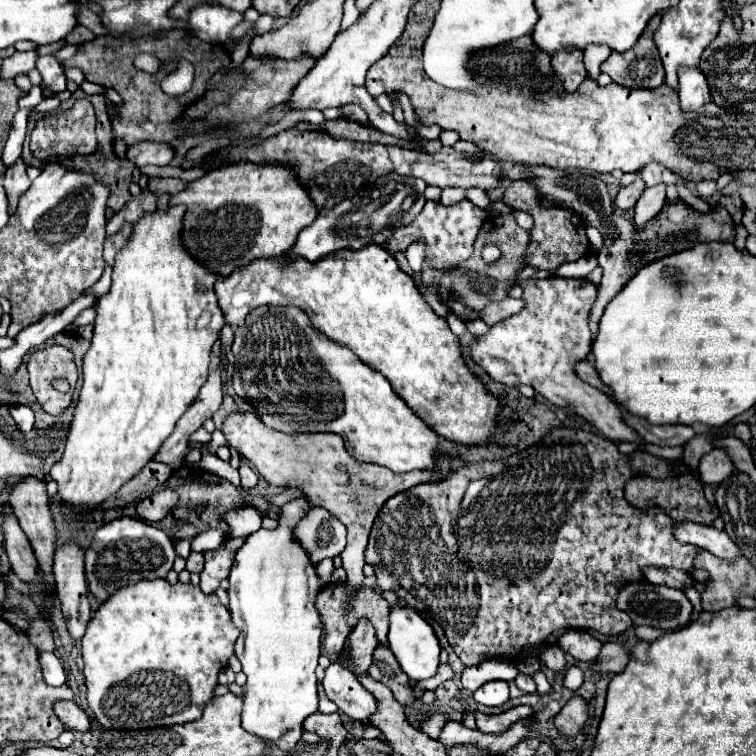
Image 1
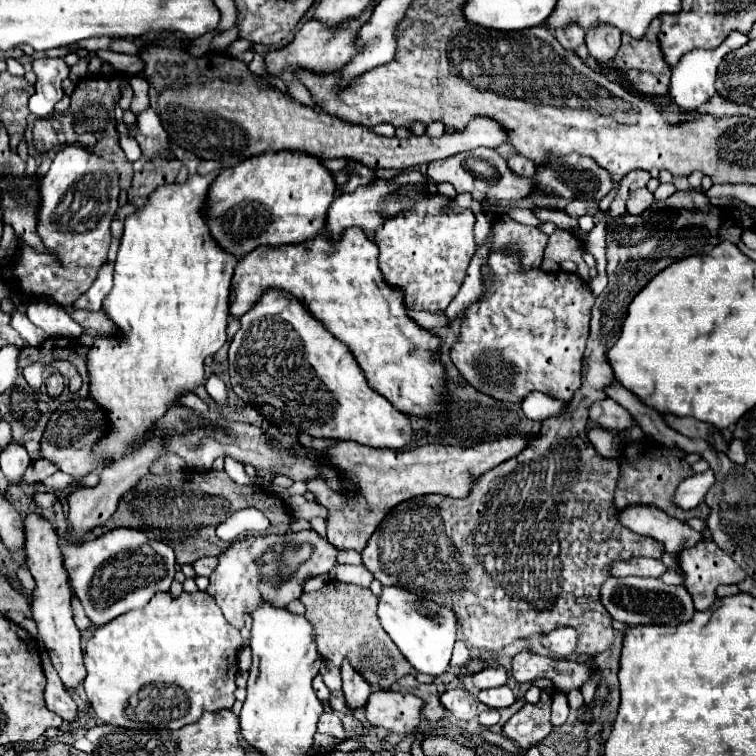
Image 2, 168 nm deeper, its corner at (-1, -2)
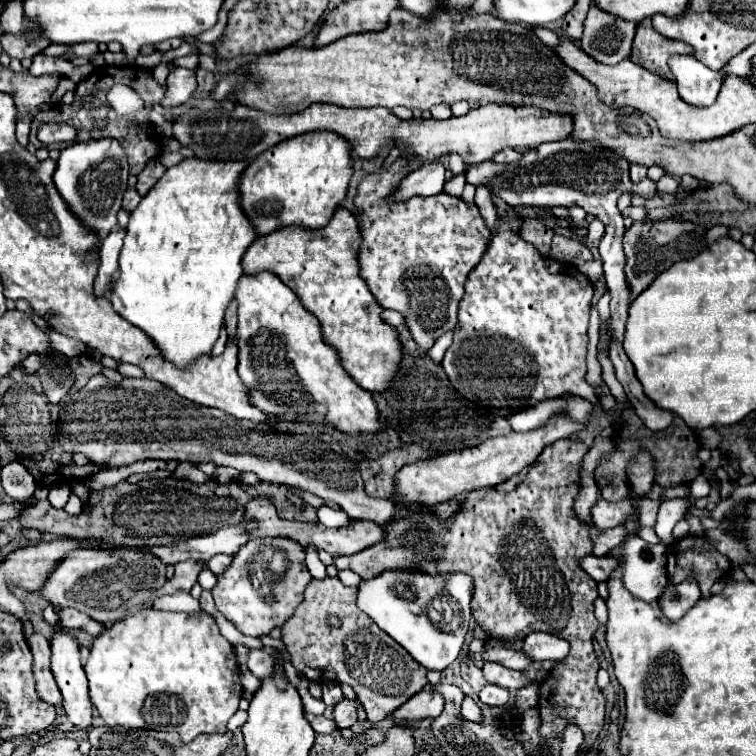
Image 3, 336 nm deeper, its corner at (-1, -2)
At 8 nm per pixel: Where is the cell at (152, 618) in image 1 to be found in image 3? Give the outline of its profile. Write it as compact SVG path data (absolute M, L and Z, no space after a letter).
M142 609L118 623L114 623L110 629L104 629L92 649L90 649L90 657L88 663L84 667L86 677L90 681L90 699L94 703L94 707L98 709L98 715L102 717L102 721L108 727L126 727L126 729L156 729L156 731L176 731L182 737L182 743L190 743L194 737L202 735L202 733L226 733L226 723L230 721L230 717L238 711L238 703L242 699L242 685L240 685L240 669L238 669L238 661L236 661L236 653L234 647L228 643L228 639L224 639L218 631L218 625L214 621L212 615L208 613L166 613L166 611L158 611L158 609Z

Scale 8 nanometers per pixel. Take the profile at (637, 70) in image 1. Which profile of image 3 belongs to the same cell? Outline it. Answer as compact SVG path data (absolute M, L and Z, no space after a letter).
M644 19L638 23L634 47L632 47L632 55L630 55L630 59L634 63L642 65L644 69L648 69L652 73L658 73L660 77L674 81L672 71L668 67L668 59L674 53L694 53L694 49L686 43L678 43L678 41L660 37L660 33L656 33L656 29L652 27L650 19Z

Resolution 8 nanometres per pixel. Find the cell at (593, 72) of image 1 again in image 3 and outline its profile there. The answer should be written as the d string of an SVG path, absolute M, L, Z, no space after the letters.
M590 5L584 21L584 33L580 47L600 63L616 65L630 57L632 41L636 35L636 23L616 19L602 11L598 5Z

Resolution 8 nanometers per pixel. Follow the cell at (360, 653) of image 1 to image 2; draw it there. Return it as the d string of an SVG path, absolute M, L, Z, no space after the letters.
M344 661L342 667L342 691L346 695L346 701L352 709L358 709L364 705L364 701L368 699L368 693L372 691L370 683L366 683L366 679L350 665L350 661Z

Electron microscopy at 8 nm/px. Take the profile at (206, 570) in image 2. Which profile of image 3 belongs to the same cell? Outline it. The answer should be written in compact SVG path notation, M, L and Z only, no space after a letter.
M216 555L216 557L212 557L212 559L206 563L206 567L208 567L210 571L214 571L216 575L220 575L230 563L232 563L232 557L228 557L228 555Z

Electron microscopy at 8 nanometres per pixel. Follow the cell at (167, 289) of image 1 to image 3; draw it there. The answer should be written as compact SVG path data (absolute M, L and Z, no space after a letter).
M182 159L178 165L166 169L162 179L142 197L130 215L120 253L120 275L110 301L120 317L152 337L156 347L162 349L162 355L178 367L186 367L196 357L212 351L224 325L224 309L234 299L236 281L242 275L242 255L256 239L256 229L240 205L240 179L246 167L248 161Z

